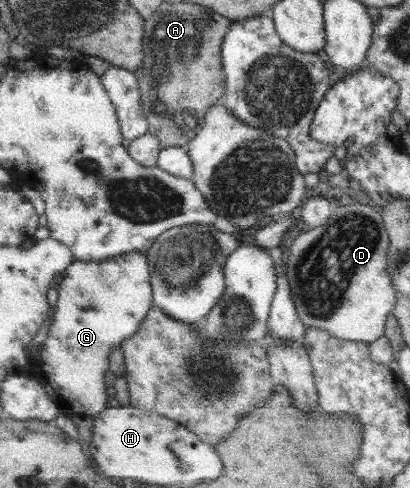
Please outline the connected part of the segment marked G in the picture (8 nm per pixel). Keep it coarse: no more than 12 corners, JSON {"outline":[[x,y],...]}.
{"outline":[[149,258],[75,260],[38,376],[61,413],[112,402],[110,352],[154,306]]}

